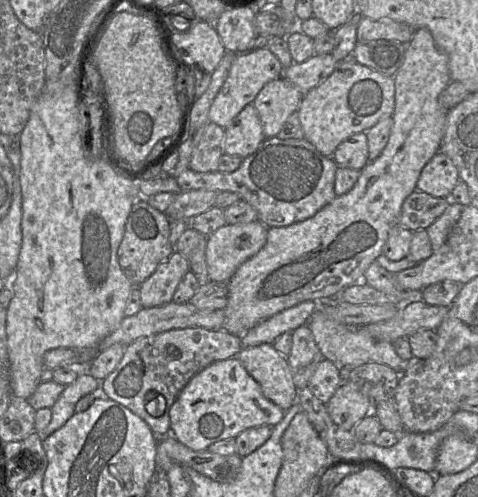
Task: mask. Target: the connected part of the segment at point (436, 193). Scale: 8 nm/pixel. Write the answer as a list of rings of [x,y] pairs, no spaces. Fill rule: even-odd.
[[[439,151],[422,169],[416,190],[436,198],[450,198],[459,181],[456,166],[447,155]]]

